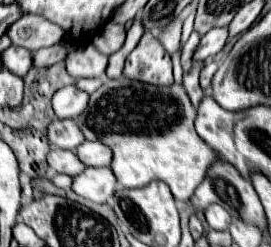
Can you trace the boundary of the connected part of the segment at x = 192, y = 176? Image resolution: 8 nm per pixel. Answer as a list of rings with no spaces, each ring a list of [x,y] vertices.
[[[121,77],[103,81],[91,95],[89,107],[77,117],[77,125],[89,141],[97,139],[113,149],[111,169],[123,187],[131,189],[145,187],[151,181],[165,181],[177,201],[189,201],[189,195],[219,159],[195,133],[195,115],[197,111],[179,83],[159,87]]]

